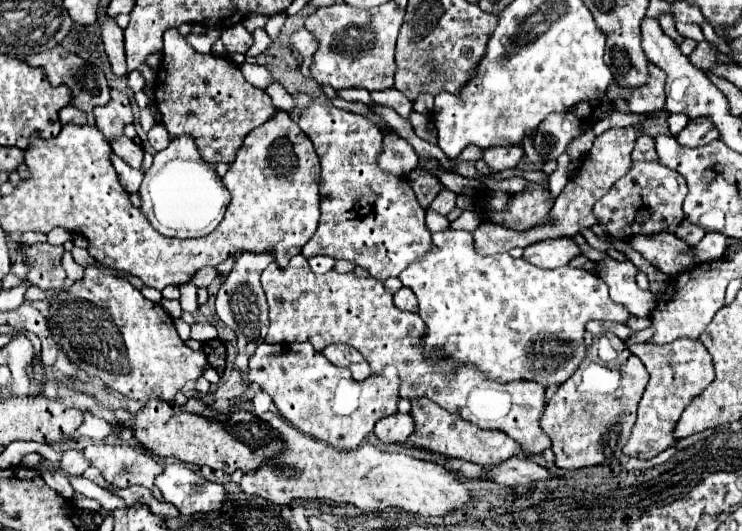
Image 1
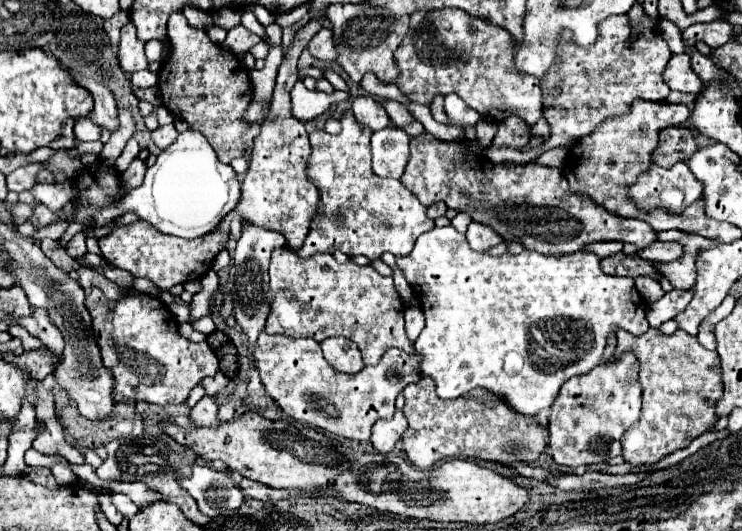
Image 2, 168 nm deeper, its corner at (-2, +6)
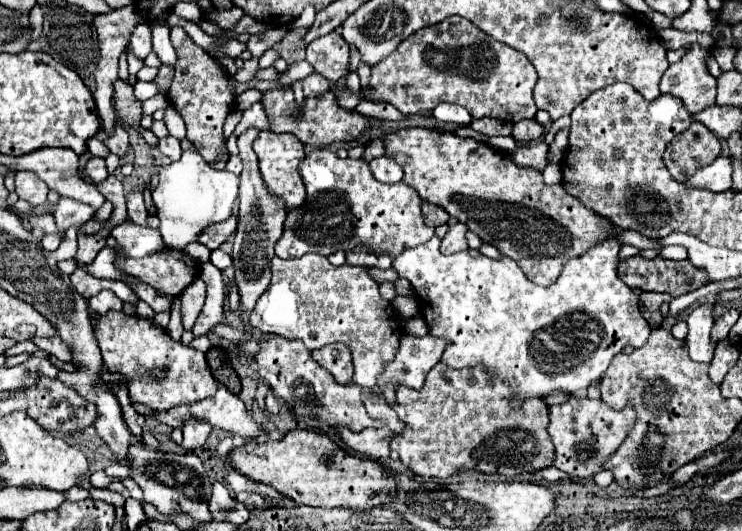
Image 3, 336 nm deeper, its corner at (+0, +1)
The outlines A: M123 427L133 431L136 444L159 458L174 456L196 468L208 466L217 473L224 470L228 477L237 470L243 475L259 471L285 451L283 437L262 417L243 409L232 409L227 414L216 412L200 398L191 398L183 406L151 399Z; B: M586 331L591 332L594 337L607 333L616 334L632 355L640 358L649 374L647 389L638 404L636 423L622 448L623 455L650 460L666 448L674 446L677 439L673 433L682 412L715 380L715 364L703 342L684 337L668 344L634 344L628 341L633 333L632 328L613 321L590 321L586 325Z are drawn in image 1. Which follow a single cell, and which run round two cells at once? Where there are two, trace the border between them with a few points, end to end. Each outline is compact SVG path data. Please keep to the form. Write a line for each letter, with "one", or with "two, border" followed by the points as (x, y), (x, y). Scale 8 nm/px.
A: one
B: one

